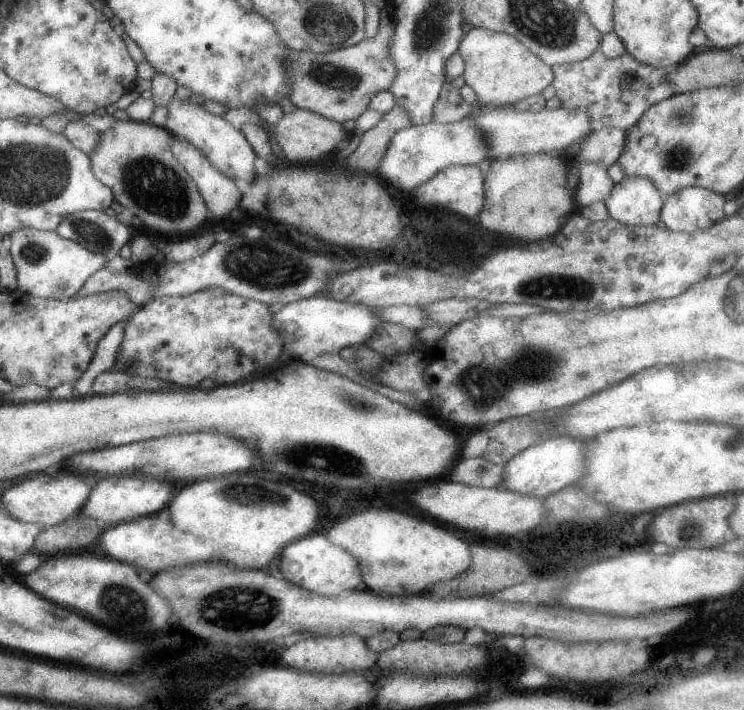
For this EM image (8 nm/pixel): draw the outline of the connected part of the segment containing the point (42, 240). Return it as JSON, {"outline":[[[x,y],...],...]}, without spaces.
{"outline":[[[21,228],[9,236],[8,251],[17,274],[17,289],[27,296],[57,300],[71,298],[82,290],[87,278],[107,262],[103,254],[85,250],[80,244],[61,238],[54,230]]]}

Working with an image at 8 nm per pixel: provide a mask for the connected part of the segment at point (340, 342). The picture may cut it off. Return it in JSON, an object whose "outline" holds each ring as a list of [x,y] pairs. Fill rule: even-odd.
{"outline":[[[315,295],[283,305],[278,312],[271,314],[269,320],[271,328],[275,328],[275,332],[281,337],[284,356],[289,354],[295,359],[337,353],[345,346],[364,344],[367,338],[371,338],[377,322],[380,320],[377,320],[377,314],[372,308]]]}

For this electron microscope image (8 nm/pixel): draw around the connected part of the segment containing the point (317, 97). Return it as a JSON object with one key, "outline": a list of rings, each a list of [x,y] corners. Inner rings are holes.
{"outline":[[[380,10],[379,29],[373,38],[363,38],[357,44],[333,52],[313,54],[313,52],[294,51],[289,49],[285,58],[285,70],[289,72],[289,100],[298,109],[315,112],[327,120],[339,123],[355,120],[368,108],[369,101],[377,92],[388,90],[395,78],[395,67],[389,58],[389,36],[393,34],[394,20],[387,10]]]}

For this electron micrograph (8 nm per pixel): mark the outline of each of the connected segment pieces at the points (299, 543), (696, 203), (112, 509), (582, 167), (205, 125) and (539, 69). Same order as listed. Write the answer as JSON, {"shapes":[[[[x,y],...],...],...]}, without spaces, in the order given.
{"shapes":[[[[311,534],[311,536],[301,537],[284,545],[280,554],[279,570],[283,572],[282,579],[307,592],[330,597],[344,590],[360,591],[365,588],[357,560],[353,560],[353,556],[343,548],[337,548],[335,544],[331,544],[325,535]]],[[[687,187],[664,195],[659,216],[671,232],[693,234],[711,228],[725,214],[722,194],[701,187]]],[[[107,476],[99,482],[93,482],[91,492],[81,506],[80,513],[87,518],[103,520],[109,524],[117,525],[125,521],[131,521],[139,516],[147,516],[153,512],[159,512],[165,508],[171,500],[171,486],[167,482],[159,480],[145,480],[145,477],[138,476]]],[[[578,162],[578,188],[575,193],[576,210],[585,208],[593,202],[604,201],[613,188],[607,169],[593,162]]],[[[173,97],[161,100],[167,108],[167,118],[165,118],[164,128],[175,139],[184,139],[205,155],[209,164],[217,169],[217,172],[225,174],[231,180],[243,180],[243,182],[253,182],[256,179],[255,160],[258,156],[253,152],[250,143],[247,142],[243,133],[235,129],[227,120],[223,120],[220,115],[213,115],[203,110],[201,105],[191,104],[188,100],[177,100]]],[[[470,27],[460,40],[458,51],[464,62],[462,77],[465,85],[475,92],[476,102],[483,106],[512,106],[518,100],[540,95],[552,84],[551,67],[543,64],[509,34]]]]}

